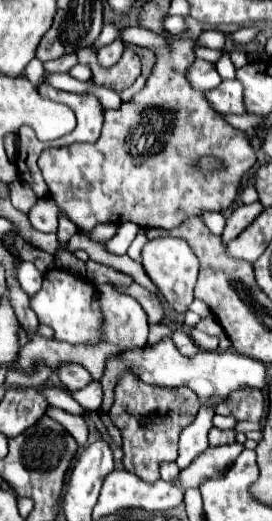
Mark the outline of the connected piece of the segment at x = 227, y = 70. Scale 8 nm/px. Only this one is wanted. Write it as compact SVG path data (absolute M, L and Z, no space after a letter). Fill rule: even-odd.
M224 55L224 57L216 63L216 69L218 69L218 73L220 73L224 79L234 79L234 77L236 77L236 69L234 69L234 65L232 65L232 61L230 61L228 55Z

